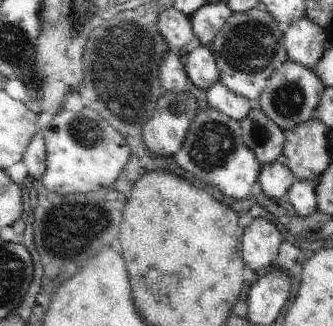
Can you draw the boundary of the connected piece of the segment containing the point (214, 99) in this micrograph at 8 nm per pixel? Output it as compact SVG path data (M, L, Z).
M220 80L206 91L206 100L203 106L219 110L223 114L227 114L229 118L234 118L238 121L245 118L245 115L249 114L251 109L259 106L257 101L235 94Z

